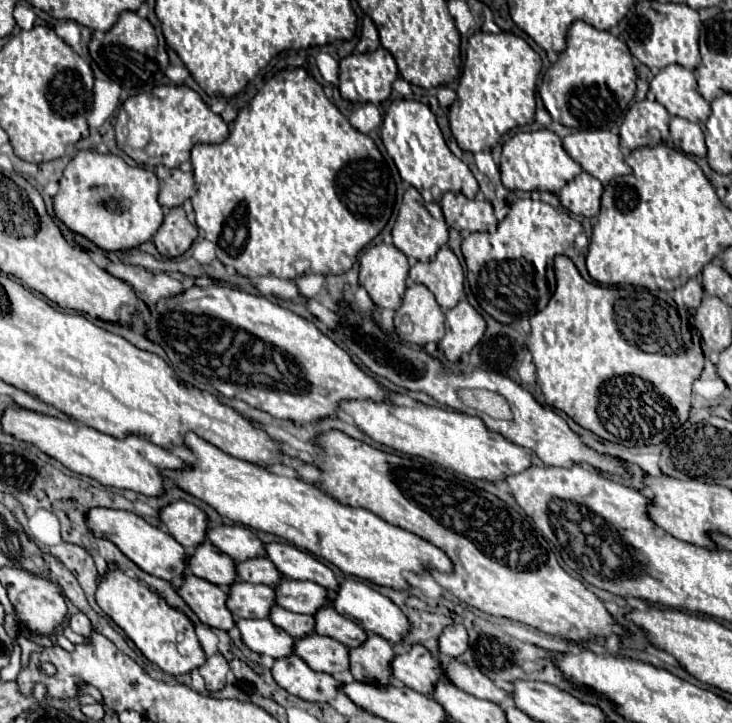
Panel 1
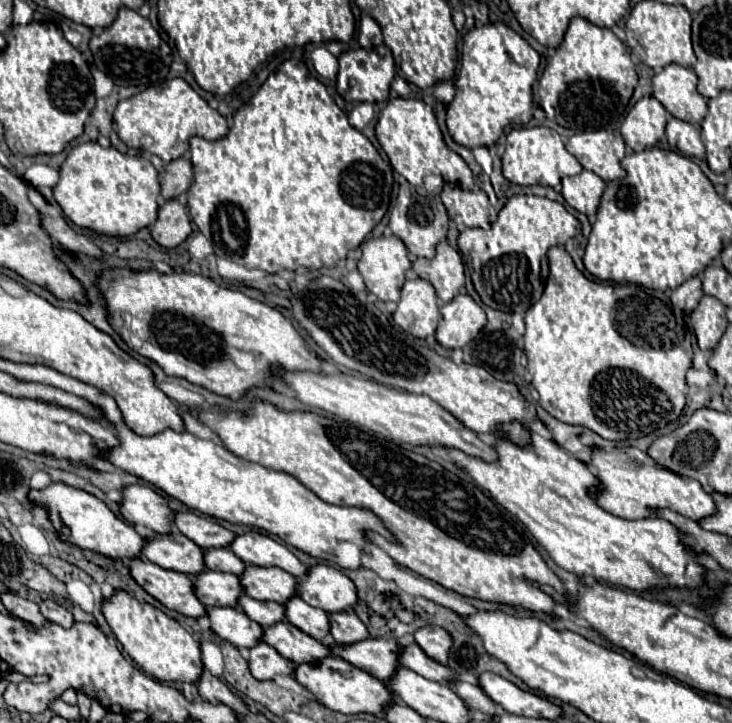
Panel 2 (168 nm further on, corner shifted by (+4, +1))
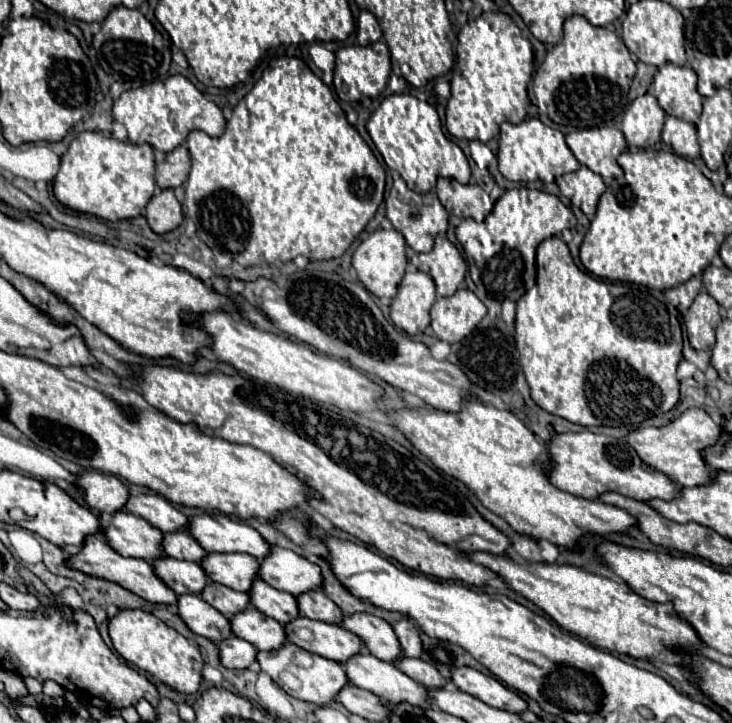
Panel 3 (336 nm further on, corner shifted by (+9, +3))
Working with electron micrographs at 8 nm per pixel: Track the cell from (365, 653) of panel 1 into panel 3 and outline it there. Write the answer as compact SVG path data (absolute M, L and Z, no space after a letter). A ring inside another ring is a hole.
M309 590L305 594L299 594L297 608L301 616L329 624L339 624L343 618L343 612L325 594L321 594L321 590Z

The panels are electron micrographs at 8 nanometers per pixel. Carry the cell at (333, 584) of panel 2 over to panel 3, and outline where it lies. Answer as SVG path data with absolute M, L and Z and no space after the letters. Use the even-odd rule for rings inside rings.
M271 546L269 554L259 564L257 576L273 588L289 592L293 596L319 588L323 582L319 566L279 546Z

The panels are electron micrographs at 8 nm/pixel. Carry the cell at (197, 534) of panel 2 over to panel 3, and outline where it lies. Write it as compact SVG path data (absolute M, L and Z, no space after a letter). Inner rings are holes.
M129 494L129 500L125 502L123 510L147 520L161 532L179 532L185 530L187 524L187 516L181 514L173 504L169 504L159 494Z

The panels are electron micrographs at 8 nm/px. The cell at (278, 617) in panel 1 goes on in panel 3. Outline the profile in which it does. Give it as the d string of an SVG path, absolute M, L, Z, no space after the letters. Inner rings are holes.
M207 582L205 590L201 592L201 598L225 616L233 616L249 606L249 596L245 592L229 590L227 586L217 586L217 582Z

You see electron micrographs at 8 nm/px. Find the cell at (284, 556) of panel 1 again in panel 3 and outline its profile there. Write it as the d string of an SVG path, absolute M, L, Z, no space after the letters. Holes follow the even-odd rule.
M201 514L201 516L191 516L189 526L185 526L189 536L195 538L207 552L243 552L251 554L255 558L265 558L269 554L269 544L261 538L261 534L251 528L249 524L235 522L233 518L225 514Z

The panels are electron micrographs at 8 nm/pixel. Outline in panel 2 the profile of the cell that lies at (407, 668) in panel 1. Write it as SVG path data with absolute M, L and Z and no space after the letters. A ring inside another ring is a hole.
M368 638L350 646L332 644L332 654L342 656L346 662L356 668L380 678L382 682L394 676L394 668L400 668L398 660L394 660L394 652L398 652L398 640L394 638Z

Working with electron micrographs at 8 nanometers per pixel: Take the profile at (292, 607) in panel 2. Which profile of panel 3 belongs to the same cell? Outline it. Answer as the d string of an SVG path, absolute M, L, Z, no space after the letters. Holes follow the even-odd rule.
M259 578L253 580L253 586L249 590L249 604L281 624L287 624L299 616L297 600L293 594L281 592Z

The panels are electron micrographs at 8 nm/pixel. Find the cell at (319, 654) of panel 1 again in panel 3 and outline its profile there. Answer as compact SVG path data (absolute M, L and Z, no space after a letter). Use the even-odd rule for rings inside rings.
M247 608L239 614L233 614L229 622L233 634L253 644L257 650L277 650L287 642L283 626L255 608Z

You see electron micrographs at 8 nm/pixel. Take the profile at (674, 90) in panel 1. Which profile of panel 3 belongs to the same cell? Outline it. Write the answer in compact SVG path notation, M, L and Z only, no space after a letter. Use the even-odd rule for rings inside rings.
M661 66L653 80L653 94L669 116L699 122L703 96L697 92L697 74L691 66Z

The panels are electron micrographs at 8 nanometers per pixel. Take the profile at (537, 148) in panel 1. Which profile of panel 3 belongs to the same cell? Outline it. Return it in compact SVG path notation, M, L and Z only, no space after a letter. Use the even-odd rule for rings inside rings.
M537 118L525 120L521 124L503 122L497 158L501 174L513 182L533 182L533 180L553 182L557 176L575 172L581 166L575 154L565 144L565 134L559 132L557 128L546 126Z

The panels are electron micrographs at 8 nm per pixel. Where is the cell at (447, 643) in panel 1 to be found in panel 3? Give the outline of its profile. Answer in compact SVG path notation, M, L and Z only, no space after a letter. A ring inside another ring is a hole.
M399 620L393 624L393 632L397 634L399 646L403 650L403 656L407 658L419 658L421 656L421 638L419 638L419 628L415 626L413 620Z

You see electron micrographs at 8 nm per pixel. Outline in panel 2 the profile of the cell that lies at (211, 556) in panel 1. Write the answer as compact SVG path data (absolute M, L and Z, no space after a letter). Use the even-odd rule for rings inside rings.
M178 530L160 538L150 538L142 548L142 556L166 570L176 570L188 576L198 576L198 572L206 570L202 568L202 548Z

